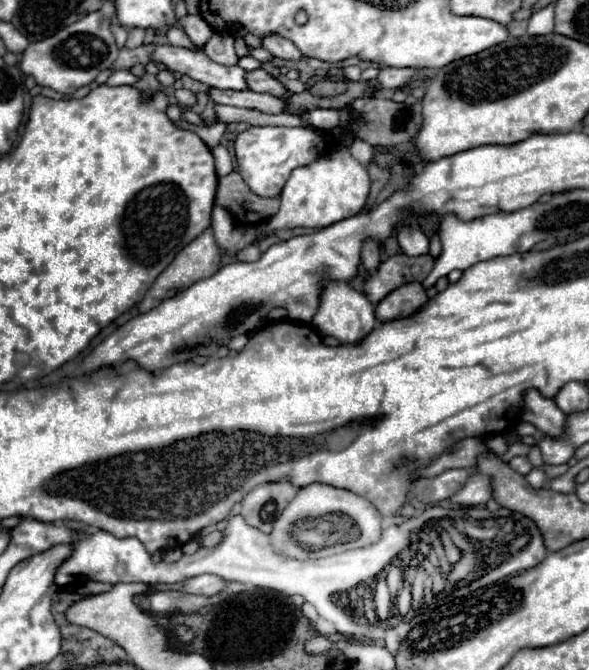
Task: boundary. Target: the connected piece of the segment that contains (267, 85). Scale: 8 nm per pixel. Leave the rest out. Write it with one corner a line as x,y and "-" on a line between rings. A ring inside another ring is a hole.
265,69
249,71
247,83
249,83
249,89
257,91
257,93
269,93
275,97
283,97
287,93
287,87
279,79
275,79
273,75
269,75

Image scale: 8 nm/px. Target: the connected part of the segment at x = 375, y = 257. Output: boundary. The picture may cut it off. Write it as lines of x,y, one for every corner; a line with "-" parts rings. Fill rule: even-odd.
367,239
363,243
363,253
361,253
361,261
363,261
363,267
367,273
375,273
375,269
379,267
379,243
373,241
373,239

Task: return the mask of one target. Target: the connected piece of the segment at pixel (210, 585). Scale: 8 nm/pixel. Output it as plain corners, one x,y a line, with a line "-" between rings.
199,575
199,577
189,577
181,581
185,593
195,593
195,595
215,595
225,587
225,581
217,575

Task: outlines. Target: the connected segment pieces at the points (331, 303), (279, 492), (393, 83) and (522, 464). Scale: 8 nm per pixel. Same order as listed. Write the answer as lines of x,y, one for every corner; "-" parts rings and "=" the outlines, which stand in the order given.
341,281
339,283
329,283
321,293
321,305
319,305
319,311
313,317
311,325
321,335
331,335
331,337
339,339
343,345
357,345
377,325
375,305
371,305
371,301
367,301
365,295
351,289
347,283
341,283
=
271,481
251,489
241,501
241,515
245,521
265,533
271,531
273,519
281,515
285,505
295,497
297,487
289,481
=
381,67
381,73
377,77
377,81
381,83
381,87
385,89
399,89
403,85
407,85
411,81
411,77
415,77
419,73
419,69
397,69
397,67
=
513,457
513,459
509,461
509,467
511,467
513,471
521,473
521,475
527,475
527,473
533,469
533,465
529,463
527,457

